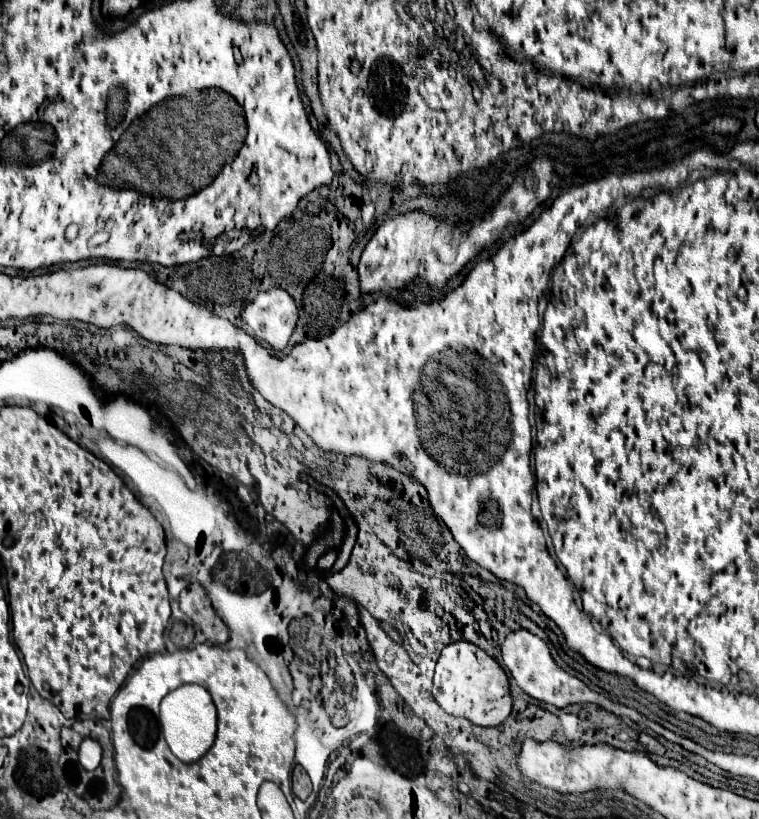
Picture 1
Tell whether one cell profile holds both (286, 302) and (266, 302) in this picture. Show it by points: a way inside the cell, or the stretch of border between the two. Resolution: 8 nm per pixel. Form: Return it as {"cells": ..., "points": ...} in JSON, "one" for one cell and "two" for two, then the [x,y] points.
{"cells":"one","points":[[276,295]]}

